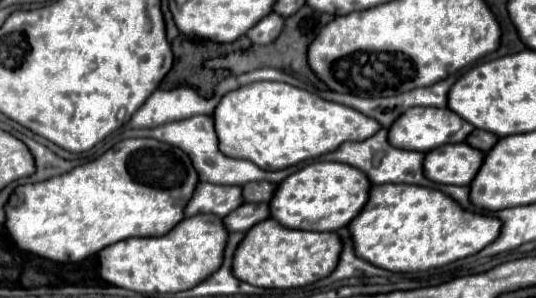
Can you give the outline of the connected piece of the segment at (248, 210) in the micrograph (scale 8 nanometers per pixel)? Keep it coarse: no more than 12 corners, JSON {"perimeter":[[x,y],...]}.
{"perimeter":[[242,204],[224,218],[228,232],[246,232],[268,218],[268,204]]}

